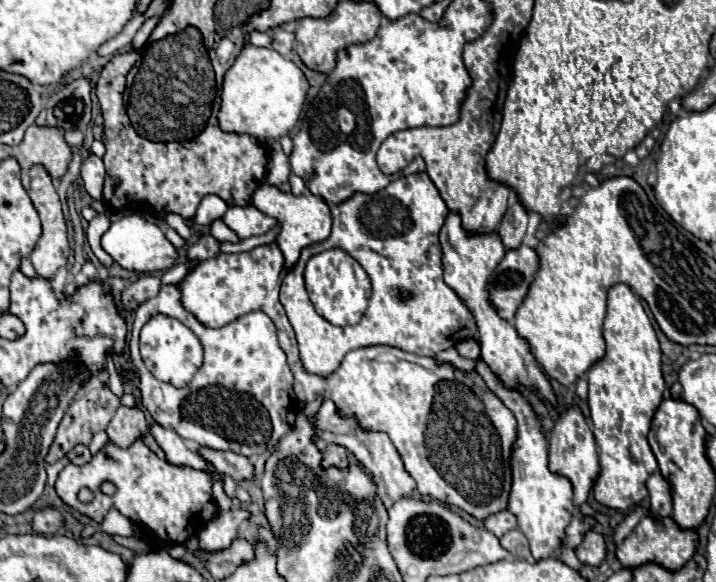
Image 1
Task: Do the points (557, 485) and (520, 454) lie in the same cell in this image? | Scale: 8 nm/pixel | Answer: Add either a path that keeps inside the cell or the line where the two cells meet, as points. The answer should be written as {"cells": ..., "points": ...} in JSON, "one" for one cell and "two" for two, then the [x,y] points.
{"cells":"one","points":[[548,477]]}

